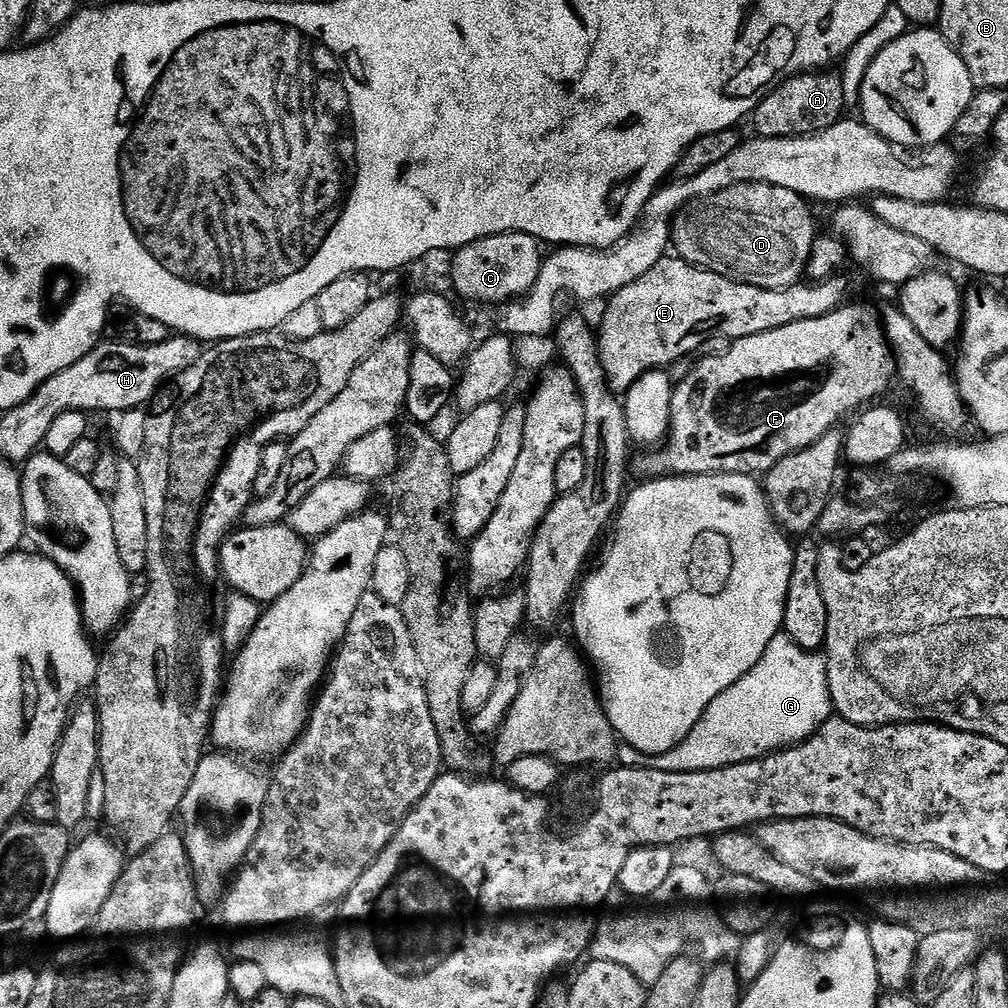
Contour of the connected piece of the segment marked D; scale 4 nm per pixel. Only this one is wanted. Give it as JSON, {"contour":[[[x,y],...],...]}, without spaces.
{"contour":[[[739,184],[733,188],[722,190],[718,194],[707,197],[695,206],[689,207],[687,211],[676,217],[672,221],[672,244],[674,252],[679,259],[684,260],[688,264],[694,264],[698,268],[704,268],[708,272],[717,272],[723,276],[729,276],[732,280],[738,280],[746,284],[753,284],[759,288],[790,288],[794,284],[801,283],[802,277],[805,275],[808,259],[811,257],[811,247],[818,237],[816,224],[812,221],[812,212],[809,201],[800,196],[794,190],[786,190],[782,186],[770,186],[769,184]]]}

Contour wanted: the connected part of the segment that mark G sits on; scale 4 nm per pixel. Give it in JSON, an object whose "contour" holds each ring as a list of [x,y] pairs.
{"contour":[[[781,634],[772,639],[770,646],[766,646],[766,654],[758,658],[758,666],[754,666],[750,674],[730,686],[730,690],[718,694],[718,698],[706,706],[706,714],[698,718],[694,730],[686,734],[680,745],[661,756],[647,757],[646,764],[647,767],[667,772],[701,772],[758,760],[770,752],[778,752],[781,748],[791,748],[794,744],[809,740],[833,715],[827,659],[820,652],[807,652],[799,648],[789,636]]]}

